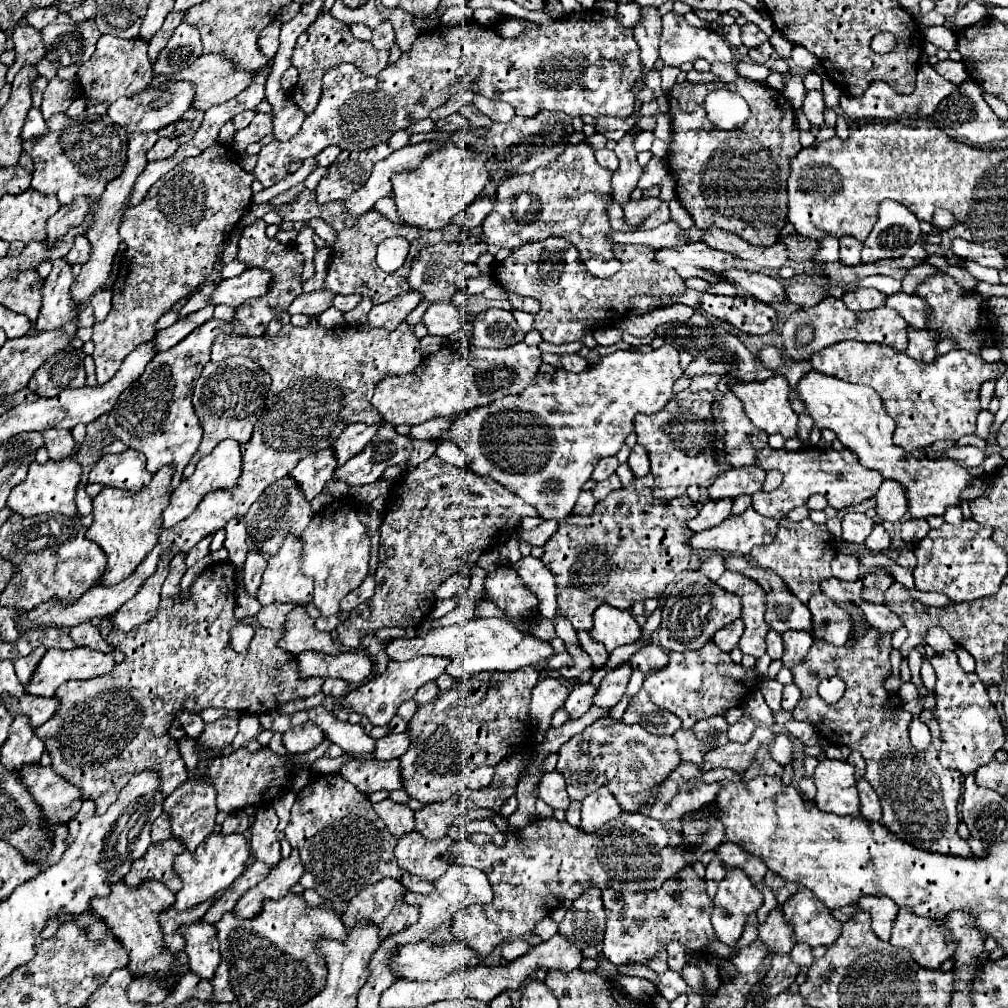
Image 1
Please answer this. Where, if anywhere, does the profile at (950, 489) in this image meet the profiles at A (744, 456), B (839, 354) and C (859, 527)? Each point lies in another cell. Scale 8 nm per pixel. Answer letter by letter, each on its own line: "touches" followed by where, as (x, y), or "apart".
A: touches (864, 465)
B: touches (880, 398)
C: apart

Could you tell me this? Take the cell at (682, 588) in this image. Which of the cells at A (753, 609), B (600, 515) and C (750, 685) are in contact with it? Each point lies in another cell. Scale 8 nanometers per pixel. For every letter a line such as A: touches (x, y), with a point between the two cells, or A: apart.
A: touches (734, 594)
B: touches (674, 583)
C: touches (690, 649)

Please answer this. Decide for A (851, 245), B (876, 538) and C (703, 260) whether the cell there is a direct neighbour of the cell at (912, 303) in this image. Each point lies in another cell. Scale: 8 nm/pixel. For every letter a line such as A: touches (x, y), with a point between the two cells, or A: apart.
A: apart
B: apart
C: apart

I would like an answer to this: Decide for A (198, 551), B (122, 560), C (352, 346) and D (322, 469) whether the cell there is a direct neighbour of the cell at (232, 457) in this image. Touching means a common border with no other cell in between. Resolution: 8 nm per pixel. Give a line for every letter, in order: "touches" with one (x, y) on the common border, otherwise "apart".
A: apart
B: touches (166, 507)
C: touches (212, 490)
D: apart

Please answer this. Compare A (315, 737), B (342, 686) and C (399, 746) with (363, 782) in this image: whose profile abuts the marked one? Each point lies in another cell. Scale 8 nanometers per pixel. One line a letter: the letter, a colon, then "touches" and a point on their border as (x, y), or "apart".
A: apart
B: apart
C: touches (386, 760)

